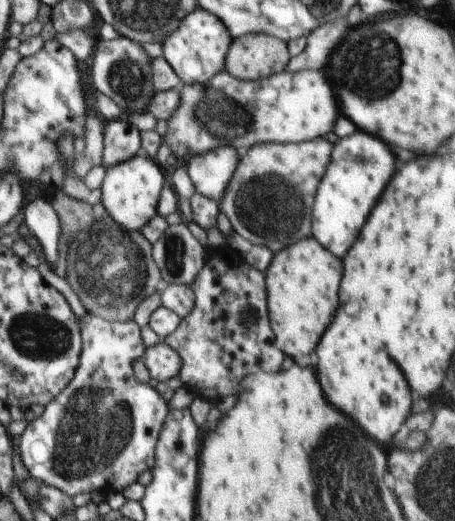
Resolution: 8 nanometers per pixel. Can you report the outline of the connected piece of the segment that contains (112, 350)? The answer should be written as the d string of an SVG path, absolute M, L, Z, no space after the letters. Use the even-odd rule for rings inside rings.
M92 315L79 318L82 336L80 366L74 378L58 396L45 406L44 413L30 421L20 435L21 460L32 478L67 494L103 491L121 492L154 466L160 430L169 413L168 402L148 383L140 382L133 369L135 360L144 356L146 347L136 321L108 322Z

